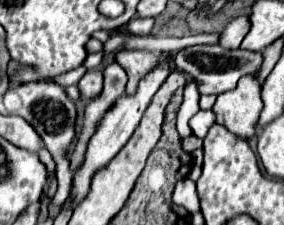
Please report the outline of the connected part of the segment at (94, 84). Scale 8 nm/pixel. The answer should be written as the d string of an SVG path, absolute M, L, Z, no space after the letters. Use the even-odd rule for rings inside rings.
M92 70L92 72L86 72L80 82L78 82L78 90L80 90L80 96L84 100L90 100L90 98L96 98L102 90L102 70Z

